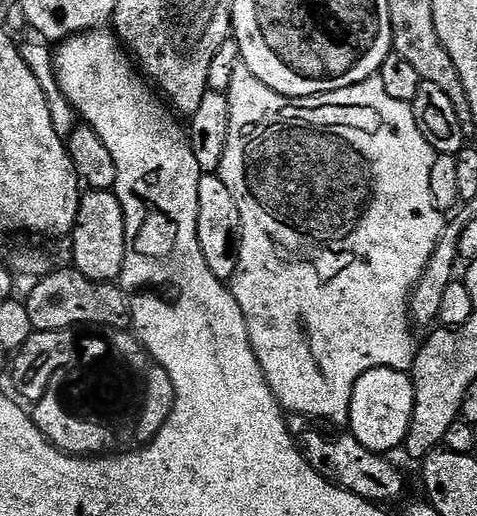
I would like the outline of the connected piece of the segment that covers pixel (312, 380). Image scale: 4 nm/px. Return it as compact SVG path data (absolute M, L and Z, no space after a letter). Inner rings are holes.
M239 64L235 67L226 96L231 109L229 140L217 173L225 188L229 188L233 200L237 200L237 212L241 212L239 259L235 274L229 280L229 289L245 316L247 335L261 364L261 372L284 411L305 414L311 420L324 418L324 423L346 427L354 384L363 373L382 366L407 372L415 365L417 341L411 335L411 289L429 264L429 256L433 256L433 248L437 248L437 240L445 225L444 211L435 207L433 195L429 192L429 172L433 170L435 149L425 136L421 136L411 103L393 100L393 96L385 92L385 84L381 84L378 76L349 88L337 88L333 92L314 94L308 98L286 98L261 84L261 80L257 80L247 66Z

